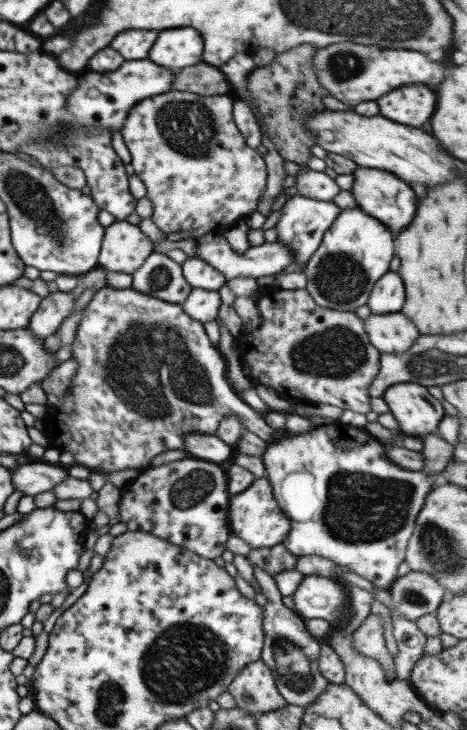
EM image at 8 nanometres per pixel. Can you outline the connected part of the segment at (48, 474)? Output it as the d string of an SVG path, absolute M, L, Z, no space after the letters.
M22 464L12 470L12 484L26 496L36 496L52 490L58 482L68 477L69 470L62 470L50 464Z

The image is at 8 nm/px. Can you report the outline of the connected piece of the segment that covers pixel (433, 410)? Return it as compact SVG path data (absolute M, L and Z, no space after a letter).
M404 382L389 386L382 396L404 436L422 438L424 434L438 431L440 421L446 416L440 400L418 383Z

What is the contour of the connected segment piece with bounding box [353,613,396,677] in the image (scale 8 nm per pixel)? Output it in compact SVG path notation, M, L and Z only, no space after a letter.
M370 613L353 632L353 648L366 657L375 659L383 671L395 676L394 657L390 656L384 640L384 620L380 615Z

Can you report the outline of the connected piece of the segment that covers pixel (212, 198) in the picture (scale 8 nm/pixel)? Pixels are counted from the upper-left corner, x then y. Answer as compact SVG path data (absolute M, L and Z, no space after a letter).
M170 90L168 92L154 95L140 102L128 110L126 122L122 126L121 134L124 142L132 156L132 161L129 163L134 167L136 176L146 185L146 198L152 202L154 209L151 220L156 224L156 227L161 230L164 235L173 233L191 233L196 239L206 234L224 235L226 231L236 227L239 221L245 221L246 218L257 211L257 206L261 194L264 193L267 186L266 164L261 155L256 149L250 148L245 141L244 135L238 130L234 122L232 114L232 98L228 96L198 96L191 92L182 92L182 90Z

